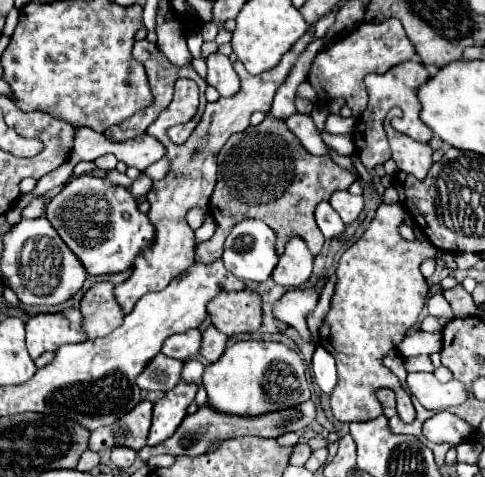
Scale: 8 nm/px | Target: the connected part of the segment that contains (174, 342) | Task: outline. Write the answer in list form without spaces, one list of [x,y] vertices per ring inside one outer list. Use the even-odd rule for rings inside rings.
[[[187,330],[181,334],[173,334],[163,344],[163,354],[175,360],[189,360],[201,348],[201,330]]]

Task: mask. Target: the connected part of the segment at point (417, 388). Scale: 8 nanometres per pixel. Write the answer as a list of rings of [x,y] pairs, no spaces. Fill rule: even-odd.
[[[415,372],[407,374],[407,386],[411,394],[419,400],[425,410],[441,412],[453,406],[461,406],[467,400],[467,388],[459,380],[449,380],[447,384],[439,382],[435,374]]]

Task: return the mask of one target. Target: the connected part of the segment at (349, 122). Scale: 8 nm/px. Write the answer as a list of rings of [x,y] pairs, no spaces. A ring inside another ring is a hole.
[[[331,114],[327,128],[329,128],[329,134],[351,134],[355,130],[355,124],[357,124],[357,118],[353,118],[353,116],[343,118],[339,114]]]

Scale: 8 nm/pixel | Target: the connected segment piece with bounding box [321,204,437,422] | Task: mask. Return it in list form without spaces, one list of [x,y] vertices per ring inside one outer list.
[[[379,204],[375,218],[371,220],[365,234],[341,256],[337,266],[337,288],[331,298],[331,310],[321,326],[321,346],[327,348],[339,372],[339,382],[331,394],[331,412],[339,422],[365,422],[373,420],[381,414],[381,404],[375,398],[377,388],[391,388],[395,390],[397,398],[397,414],[403,422],[413,422],[416,411],[411,396],[403,390],[397,376],[383,364],[383,356],[395,348],[395,342],[401,342],[407,330],[417,322],[419,312],[423,310],[429,294],[429,286],[419,272],[419,266],[425,258],[433,258],[437,248],[431,242],[407,242],[399,236],[399,226],[405,220],[405,210],[401,204]]]

